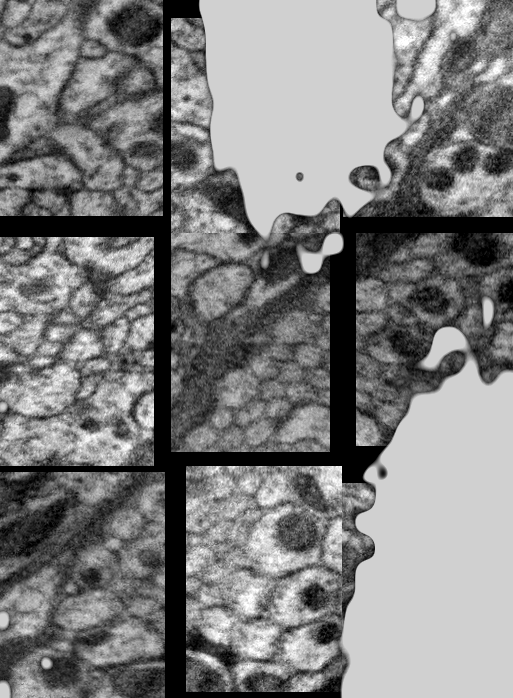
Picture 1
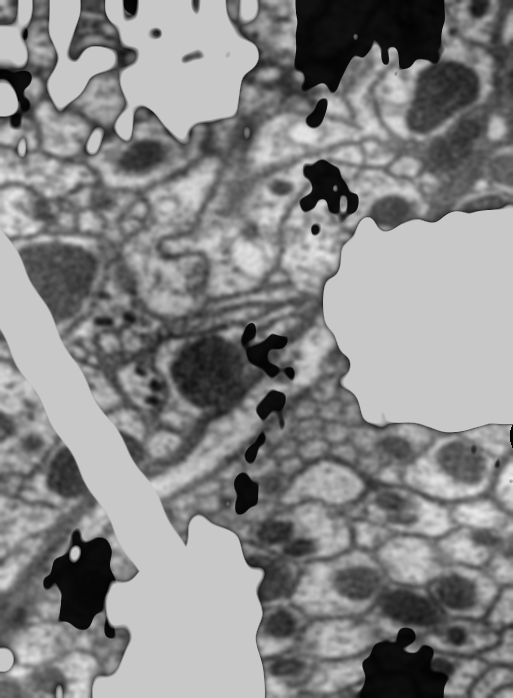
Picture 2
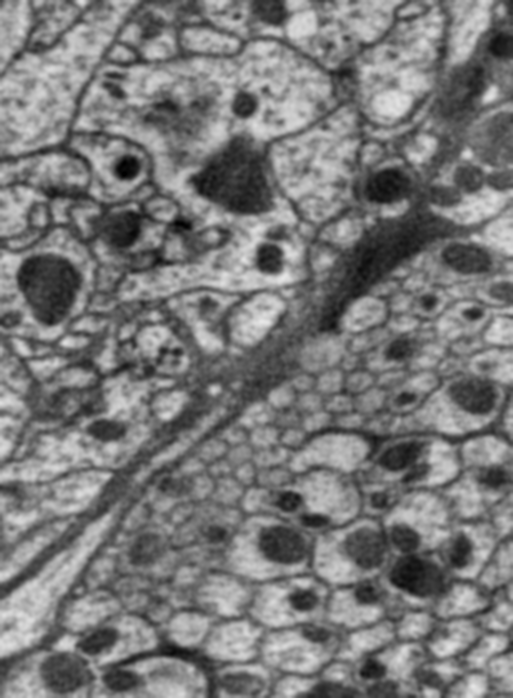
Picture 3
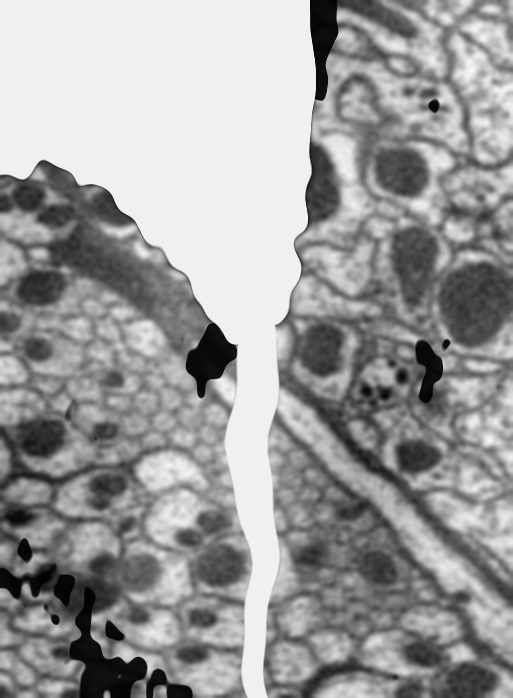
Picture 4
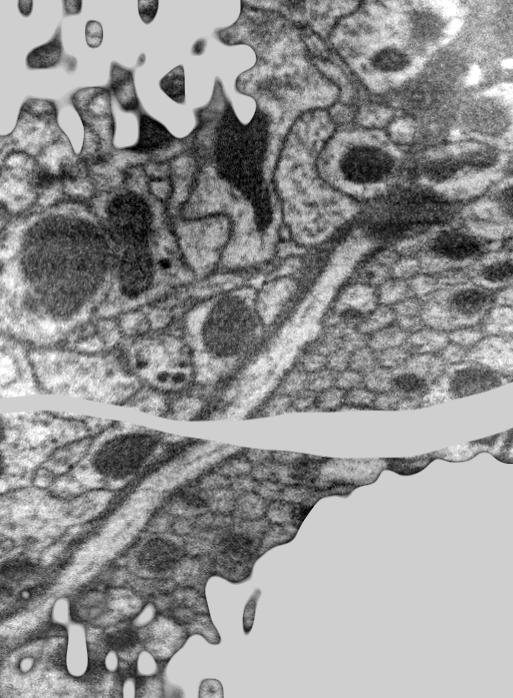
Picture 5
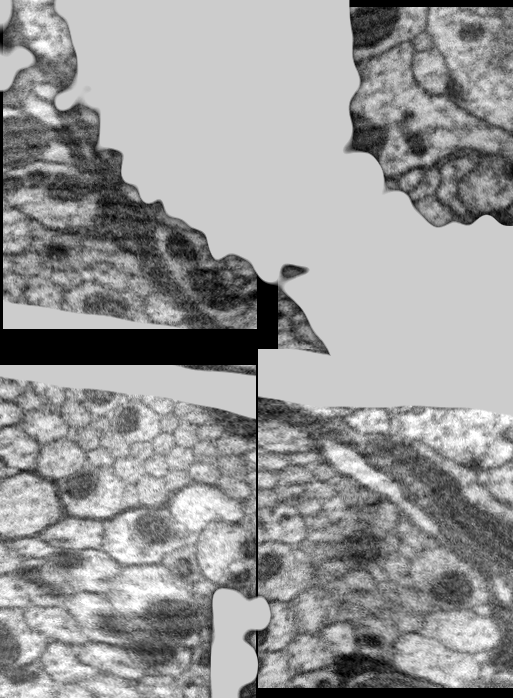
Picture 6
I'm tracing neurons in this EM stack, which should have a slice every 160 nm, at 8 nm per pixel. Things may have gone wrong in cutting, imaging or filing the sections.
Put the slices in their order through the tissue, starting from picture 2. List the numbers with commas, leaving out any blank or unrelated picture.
2, 5, 4, 3, 1, 6

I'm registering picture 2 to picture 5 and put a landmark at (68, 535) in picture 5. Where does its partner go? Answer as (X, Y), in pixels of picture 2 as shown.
(11, 554)

